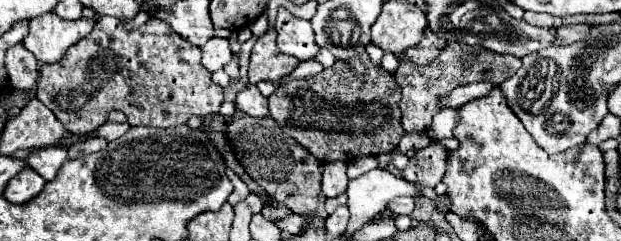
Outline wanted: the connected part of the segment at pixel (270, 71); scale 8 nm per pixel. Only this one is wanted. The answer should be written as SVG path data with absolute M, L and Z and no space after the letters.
M267 29L267 33L257 39L257 43L251 51L247 79L251 85L257 85L259 81L271 81L277 85L297 65L299 65L299 61L295 61L295 57L285 57L279 53L279 49L275 45L275 31Z

